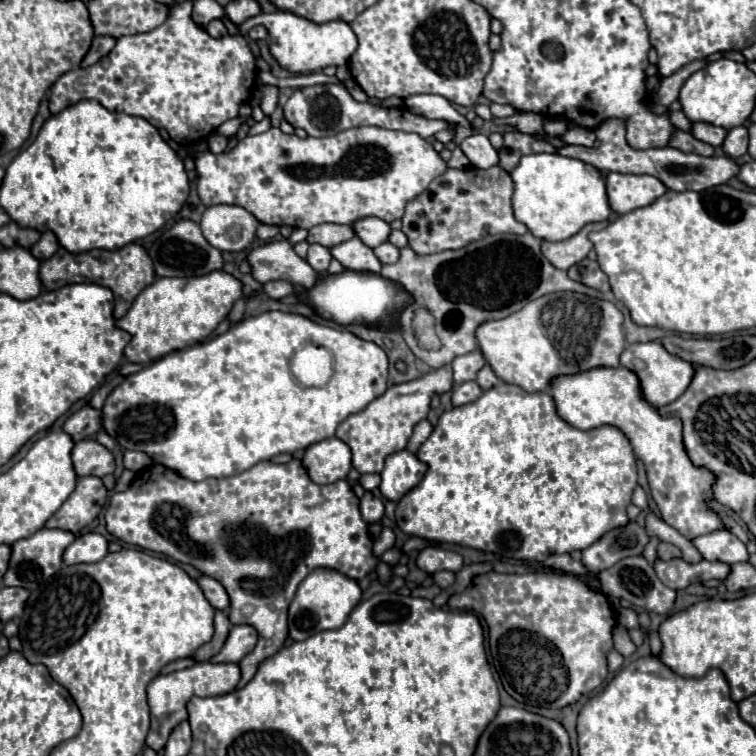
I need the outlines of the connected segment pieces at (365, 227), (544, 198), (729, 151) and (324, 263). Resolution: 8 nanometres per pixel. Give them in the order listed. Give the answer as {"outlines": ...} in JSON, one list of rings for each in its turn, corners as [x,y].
{"outlines":[[[[370,218],[370,220],[358,220],[358,224],[352,224],[356,236],[370,248],[376,248],[384,242],[388,242],[388,236],[392,232],[390,224],[378,218]]],[[[528,154],[520,158],[510,176],[514,182],[514,216],[542,240],[566,240],[580,232],[586,224],[602,222],[610,216],[604,174],[582,160],[558,154]]],[[[736,126],[728,132],[722,150],[730,158],[742,158],[748,152],[748,130],[744,126]]],[[[310,244],[310,248],[308,248],[308,264],[316,270],[316,272],[320,272],[320,274],[324,274],[326,270],[328,270],[328,264],[330,264],[330,260],[332,260],[332,254],[330,254],[330,250],[326,248],[326,246],[322,246],[322,244]]]]}

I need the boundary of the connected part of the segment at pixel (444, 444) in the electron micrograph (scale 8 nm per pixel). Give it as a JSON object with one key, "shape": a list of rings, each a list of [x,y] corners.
{"shape":[[[496,384],[494,388],[486,390],[478,400],[452,408],[450,412],[444,412],[434,428],[434,432],[430,434],[430,438],[420,446],[418,450],[418,460],[428,464],[428,472],[424,476],[424,480],[412,488],[400,502],[396,508],[396,524],[402,532],[410,534],[410,536],[420,536],[420,538],[428,538],[428,540],[438,540],[438,542],[448,542],[448,544],[460,544],[460,546],[468,546],[468,548],[476,548],[482,552],[498,552],[500,546],[500,556],[506,558],[522,558],[522,560],[546,560],[550,554],[564,554],[564,552],[572,552],[572,550],[584,550],[588,546],[592,546],[594,542],[598,542],[606,532],[614,530],[614,528],[624,528],[628,526],[628,516],[626,516],[626,508],[630,504],[630,496],[632,490],[638,482],[638,472],[636,472],[636,456],[632,452],[630,440],[624,436],[624,432],[616,426],[600,426],[594,430],[578,430],[574,426],[570,426],[568,422],[564,422],[558,412],[556,412],[556,404],[554,398],[548,392],[538,392],[538,394],[528,394],[526,390],[522,390],[520,386],[514,384]]]}

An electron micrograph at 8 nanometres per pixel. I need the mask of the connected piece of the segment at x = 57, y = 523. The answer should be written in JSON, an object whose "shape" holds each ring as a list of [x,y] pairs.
{"shape":[[[96,476],[80,478],[76,490],[60,506],[60,510],[46,522],[46,526],[78,534],[100,514],[106,500],[108,500],[108,490],[100,478]]]}

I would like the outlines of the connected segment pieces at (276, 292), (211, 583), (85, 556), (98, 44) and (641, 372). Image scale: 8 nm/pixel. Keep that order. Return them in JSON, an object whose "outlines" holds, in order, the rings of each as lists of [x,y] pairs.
{"outlines":[[[[274,280],[274,282],[266,282],[266,284],[264,284],[264,292],[266,292],[270,298],[274,298],[274,300],[282,300],[282,298],[290,296],[290,294],[294,292],[294,288],[292,288],[292,284],[286,282],[286,280]]],[[[202,576],[202,578],[198,580],[198,584],[202,586],[204,596],[210,600],[210,604],[212,604],[216,610],[228,612],[228,608],[230,608],[230,596],[228,596],[228,592],[224,590],[224,586],[222,586],[218,580],[214,580],[214,578],[210,578],[210,576]]],[[[88,532],[80,534],[64,552],[66,564],[78,562],[98,562],[108,554],[108,540],[102,534]]],[[[96,36],[94,42],[92,42],[92,46],[90,46],[90,50],[88,50],[88,54],[86,54],[86,58],[82,60],[82,68],[90,66],[90,64],[96,64],[96,62],[98,62],[100,58],[104,58],[114,46],[116,46],[116,38],[112,38],[112,36]]],[[[644,342],[644,344],[630,344],[624,352],[622,352],[622,358],[620,358],[622,366],[624,368],[630,368],[632,372],[638,374],[640,378],[640,384],[642,384],[642,392],[644,392],[644,398],[660,408],[660,406],[666,406],[670,402],[674,402],[676,398],[680,398],[688,384],[692,382],[692,376],[694,376],[694,366],[692,362],[686,362],[682,360],[680,356],[676,354],[670,354],[660,342]]]]}

